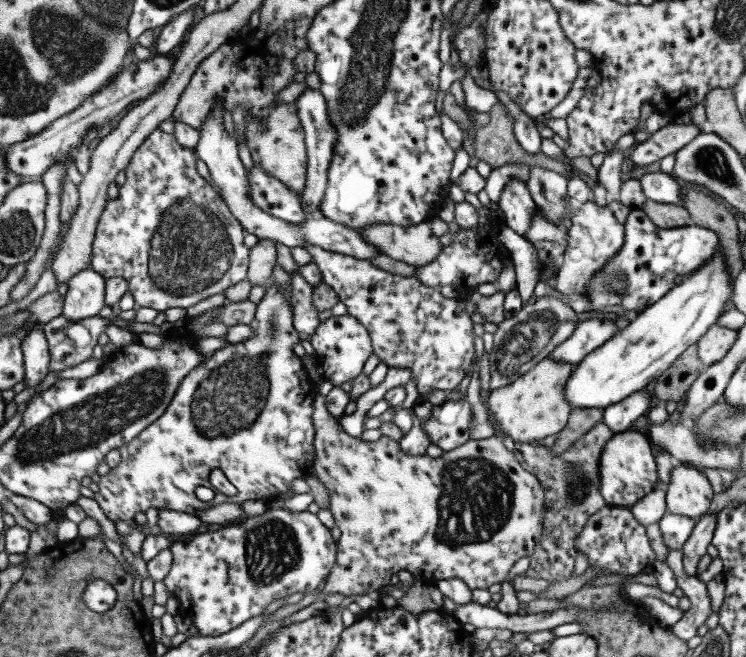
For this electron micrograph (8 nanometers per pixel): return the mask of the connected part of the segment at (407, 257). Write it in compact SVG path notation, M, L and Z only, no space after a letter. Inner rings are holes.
M429 222L407 227L392 223L374 223L374 225L368 225L368 227L360 227L356 231L368 244L376 246L381 254L405 264L410 264L415 268L431 264L432 260L435 260L436 256L440 254L443 247L438 237L432 232Z

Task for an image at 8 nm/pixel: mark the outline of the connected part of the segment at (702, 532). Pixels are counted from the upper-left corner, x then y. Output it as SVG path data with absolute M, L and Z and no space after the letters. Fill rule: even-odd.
M704 513L697 518L688 541L681 548L683 567L688 576L697 576L698 562L706 554L716 531L718 513Z

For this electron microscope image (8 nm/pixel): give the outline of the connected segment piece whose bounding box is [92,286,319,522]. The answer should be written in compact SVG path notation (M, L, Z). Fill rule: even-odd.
M269 286L266 290L266 296L260 300L260 304L256 305L255 318L249 325L253 331L253 336L237 343L228 343L226 347L214 351L210 357L207 357L200 365L192 369L180 383L180 387L170 404L168 404L164 414L152 424L149 424L135 439L132 439L128 444L124 444L120 463L116 468L110 469L106 475L100 476L98 492L97 494L94 493L94 497L92 497L112 522L133 520L138 512L150 513L153 509L168 508L168 510L176 510L176 512L194 513L194 510L208 510L208 508L212 508L218 503L243 503L246 500L258 500L260 498L271 500L278 498L279 494L283 492L288 492L296 478L304 479L306 476L311 475L315 459L315 430L312 414L314 414L314 400L319 392L314 381L308 375L308 371L304 369L302 359L292 349L292 346L298 344L302 338L302 335L293 326L293 317L293 308L287 298L283 296L283 292L279 292L279 286ZM216 468L220 468L226 478L236 486L238 489L236 495L224 495L212 486L209 477L212 470L216 470ZM198 486L211 488L216 495L212 500L203 502L194 493Z

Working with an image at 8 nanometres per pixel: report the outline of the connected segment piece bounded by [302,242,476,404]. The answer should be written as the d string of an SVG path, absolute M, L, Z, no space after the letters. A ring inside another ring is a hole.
M304 244L319 267L322 279L347 307L347 314L365 327L373 353L389 368L408 368L416 382L419 401L425 402L434 390L454 391L474 362L473 322L458 299L444 298L439 288L430 288L412 276L375 268L369 260L329 252Z

